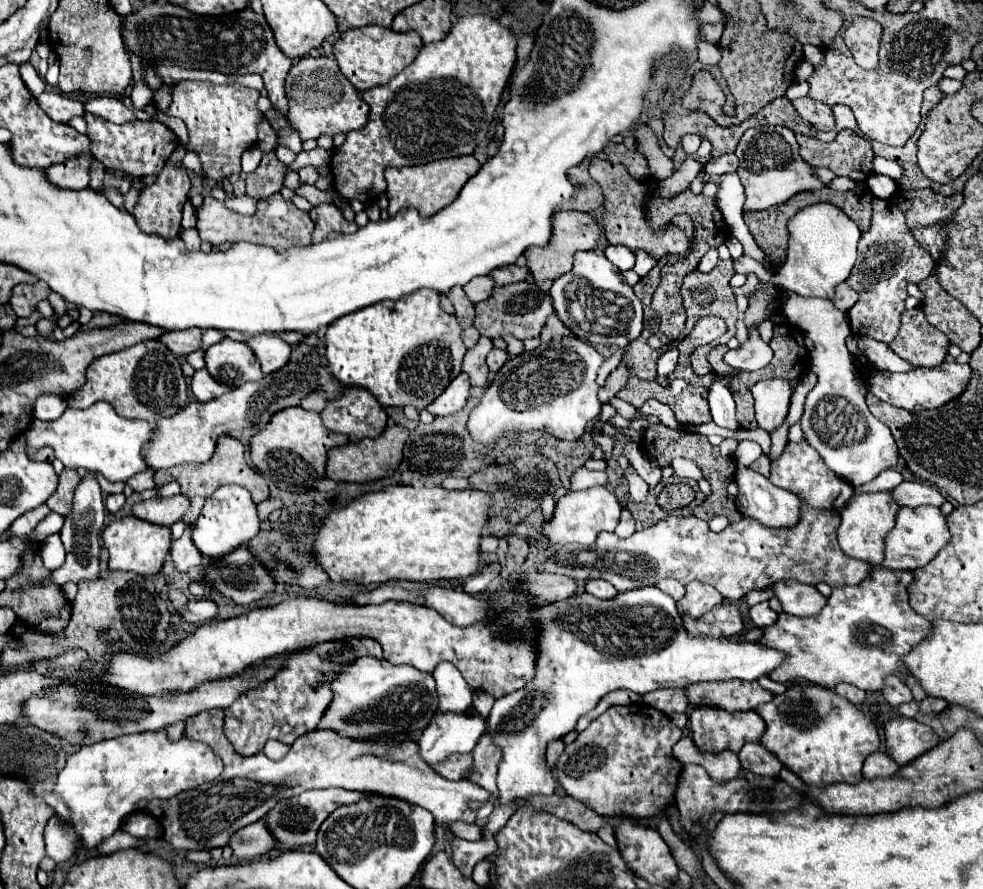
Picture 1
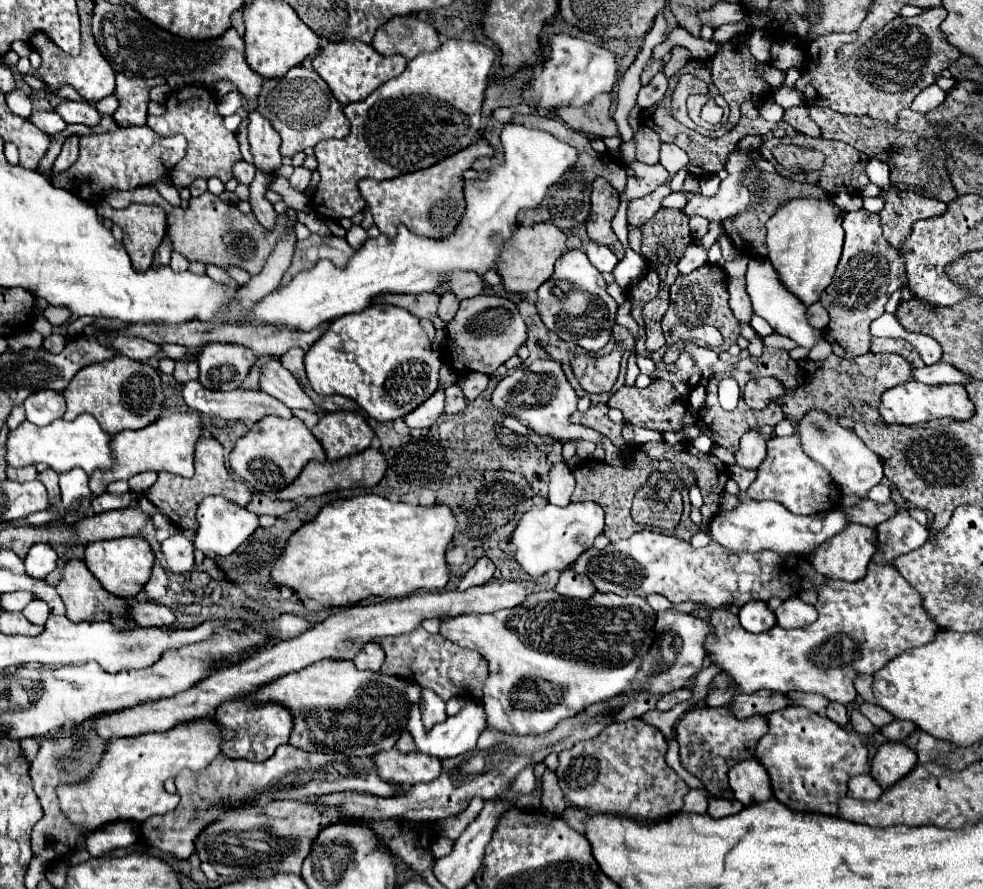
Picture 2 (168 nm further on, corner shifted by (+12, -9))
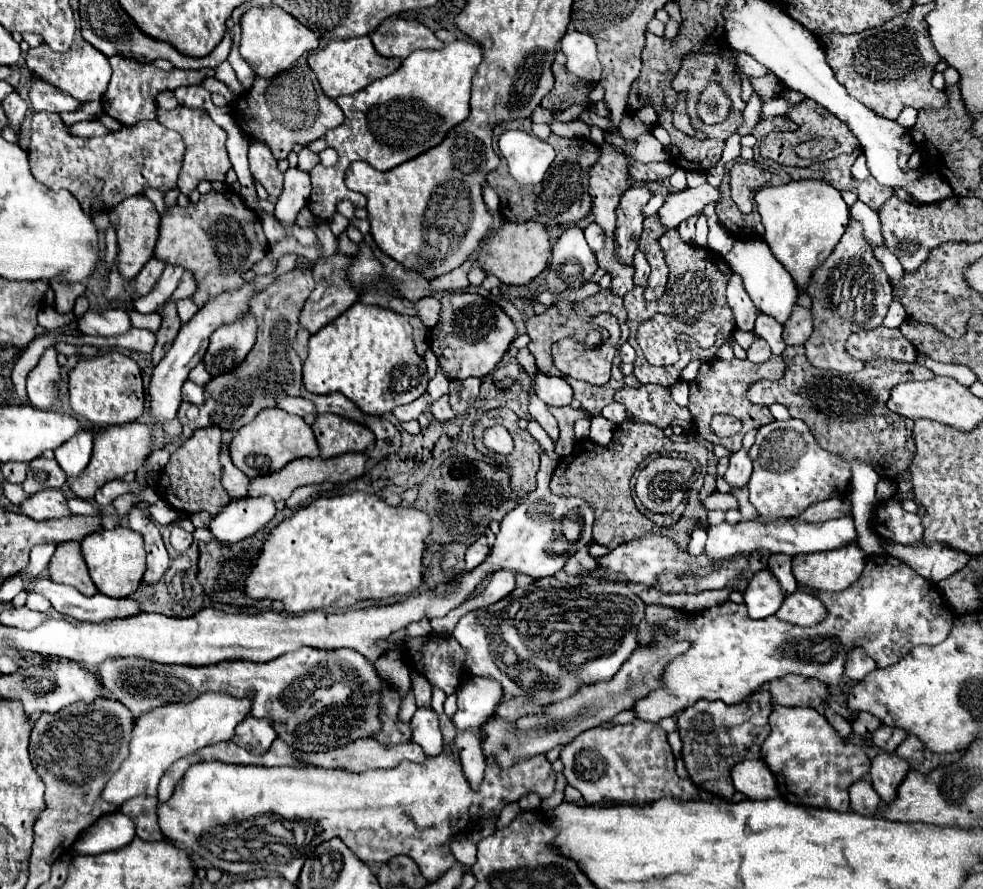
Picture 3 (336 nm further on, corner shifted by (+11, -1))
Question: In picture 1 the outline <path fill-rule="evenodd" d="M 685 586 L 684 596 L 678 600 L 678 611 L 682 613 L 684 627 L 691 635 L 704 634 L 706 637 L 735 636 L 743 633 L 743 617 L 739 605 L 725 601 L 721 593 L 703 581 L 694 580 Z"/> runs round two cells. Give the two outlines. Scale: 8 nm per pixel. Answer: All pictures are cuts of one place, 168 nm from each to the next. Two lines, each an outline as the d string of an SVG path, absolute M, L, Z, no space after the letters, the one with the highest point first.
M694 580L685 586L684 596L678 600L678 611L693 619L704 617L705 613L725 602L723 596L713 585Z
M725 601L705 613L704 617L693 619L682 614L684 627L691 635L704 634L706 637L735 636L743 633L743 617L739 605Z

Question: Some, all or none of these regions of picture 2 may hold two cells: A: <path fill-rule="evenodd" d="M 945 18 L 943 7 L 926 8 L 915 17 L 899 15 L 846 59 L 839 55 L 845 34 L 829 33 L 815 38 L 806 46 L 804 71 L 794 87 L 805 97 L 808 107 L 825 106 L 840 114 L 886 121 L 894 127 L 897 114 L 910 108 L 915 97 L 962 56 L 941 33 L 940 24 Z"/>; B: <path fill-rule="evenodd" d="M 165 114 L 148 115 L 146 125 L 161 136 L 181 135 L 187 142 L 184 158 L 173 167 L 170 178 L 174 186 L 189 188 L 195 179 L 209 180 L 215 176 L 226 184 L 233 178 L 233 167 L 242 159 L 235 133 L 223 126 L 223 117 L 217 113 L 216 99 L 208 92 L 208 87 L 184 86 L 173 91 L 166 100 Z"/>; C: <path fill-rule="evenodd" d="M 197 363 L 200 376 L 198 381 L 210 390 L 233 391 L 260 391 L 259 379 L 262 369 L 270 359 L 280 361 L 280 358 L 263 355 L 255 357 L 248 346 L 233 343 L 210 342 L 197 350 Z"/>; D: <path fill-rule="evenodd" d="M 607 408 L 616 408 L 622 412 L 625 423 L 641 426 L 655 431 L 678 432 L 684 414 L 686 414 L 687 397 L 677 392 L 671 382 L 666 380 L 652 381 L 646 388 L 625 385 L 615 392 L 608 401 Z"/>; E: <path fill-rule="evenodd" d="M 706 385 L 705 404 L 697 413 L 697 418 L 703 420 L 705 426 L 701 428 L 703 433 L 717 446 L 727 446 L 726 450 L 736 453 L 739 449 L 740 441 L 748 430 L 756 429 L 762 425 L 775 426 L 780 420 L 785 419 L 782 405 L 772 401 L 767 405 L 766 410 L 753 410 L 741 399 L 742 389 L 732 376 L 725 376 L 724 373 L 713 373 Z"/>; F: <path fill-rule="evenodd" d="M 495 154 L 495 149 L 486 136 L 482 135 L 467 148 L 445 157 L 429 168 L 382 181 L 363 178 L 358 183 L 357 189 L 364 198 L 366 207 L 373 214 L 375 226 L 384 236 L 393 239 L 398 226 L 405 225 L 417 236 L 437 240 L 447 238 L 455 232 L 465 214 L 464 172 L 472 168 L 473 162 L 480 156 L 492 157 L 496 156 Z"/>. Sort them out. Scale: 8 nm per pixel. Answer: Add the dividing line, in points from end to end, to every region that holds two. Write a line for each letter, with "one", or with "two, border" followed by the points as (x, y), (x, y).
A: one
B: one
C: two, border (256, 357), (252, 366), (238, 385), (239, 388)
D: one
E: two, border (725, 376), (716, 386), (718, 403), (724, 409), (732, 410), (740, 398)
F: one

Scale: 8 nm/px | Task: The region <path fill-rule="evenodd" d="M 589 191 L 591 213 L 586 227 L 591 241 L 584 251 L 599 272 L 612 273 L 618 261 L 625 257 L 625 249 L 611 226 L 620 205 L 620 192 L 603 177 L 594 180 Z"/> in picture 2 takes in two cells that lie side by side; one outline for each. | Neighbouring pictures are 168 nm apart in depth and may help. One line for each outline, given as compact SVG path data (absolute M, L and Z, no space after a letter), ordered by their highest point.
M603 177L594 180L589 191L591 213L586 221L588 237L602 246L609 247L618 261L623 260L625 249L614 235L611 226L620 205L620 192Z
M591 240L584 248L585 254L591 264L602 273L612 273L615 265L618 264L618 258L611 252L609 247L602 246L594 240Z

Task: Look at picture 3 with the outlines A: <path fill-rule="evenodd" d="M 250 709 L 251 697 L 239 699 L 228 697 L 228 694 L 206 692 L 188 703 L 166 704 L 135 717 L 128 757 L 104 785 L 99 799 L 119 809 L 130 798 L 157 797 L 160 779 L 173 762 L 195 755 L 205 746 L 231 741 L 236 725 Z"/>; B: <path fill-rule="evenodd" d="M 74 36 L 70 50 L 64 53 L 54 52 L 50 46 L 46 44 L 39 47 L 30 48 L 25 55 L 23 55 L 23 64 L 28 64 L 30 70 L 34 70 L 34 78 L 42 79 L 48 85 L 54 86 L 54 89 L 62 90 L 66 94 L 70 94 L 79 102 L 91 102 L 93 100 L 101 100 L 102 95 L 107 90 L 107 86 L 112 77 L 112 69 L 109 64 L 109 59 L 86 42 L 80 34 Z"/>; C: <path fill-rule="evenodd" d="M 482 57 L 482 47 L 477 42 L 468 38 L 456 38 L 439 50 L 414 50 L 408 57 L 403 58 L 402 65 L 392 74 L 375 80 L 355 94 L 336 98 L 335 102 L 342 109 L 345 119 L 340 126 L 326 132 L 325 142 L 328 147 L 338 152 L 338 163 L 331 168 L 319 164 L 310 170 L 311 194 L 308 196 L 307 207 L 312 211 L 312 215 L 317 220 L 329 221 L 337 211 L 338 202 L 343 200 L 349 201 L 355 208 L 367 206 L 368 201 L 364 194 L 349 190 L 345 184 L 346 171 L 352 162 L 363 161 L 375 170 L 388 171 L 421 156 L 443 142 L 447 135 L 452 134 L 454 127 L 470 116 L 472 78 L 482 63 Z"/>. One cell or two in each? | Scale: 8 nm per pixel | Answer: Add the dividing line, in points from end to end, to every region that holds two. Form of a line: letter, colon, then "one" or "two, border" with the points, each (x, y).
A: one
B: one
C: one

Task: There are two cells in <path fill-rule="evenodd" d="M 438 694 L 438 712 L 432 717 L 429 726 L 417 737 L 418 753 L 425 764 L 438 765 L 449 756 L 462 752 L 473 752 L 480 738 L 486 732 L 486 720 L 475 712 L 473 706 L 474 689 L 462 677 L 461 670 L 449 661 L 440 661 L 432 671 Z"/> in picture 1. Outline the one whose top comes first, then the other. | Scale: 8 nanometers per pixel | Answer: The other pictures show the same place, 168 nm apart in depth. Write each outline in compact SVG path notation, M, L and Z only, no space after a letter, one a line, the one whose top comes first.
M440 661L432 675L438 694L438 712L463 714L473 709L474 689L457 666L449 661Z
M474 709L463 714L437 712L417 737L418 753L425 764L442 764L453 754L473 752L485 732L486 720Z

